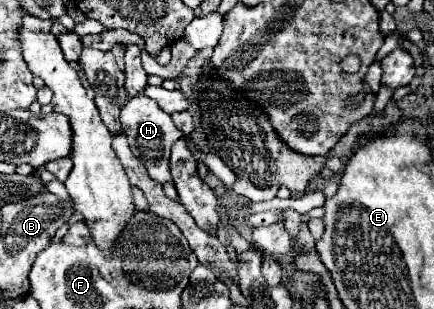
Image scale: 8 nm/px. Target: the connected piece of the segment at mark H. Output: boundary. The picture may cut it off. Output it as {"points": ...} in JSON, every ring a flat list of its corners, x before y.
{"points":[[138,94,130,98,120,112,120,122,124,128,124,134,128,138,128,144,138,160,142,160,144,168,152,176,152,180,158,180,158,184,172,182,170,174,170,142,176,142,182,138,182,132,172,124,170,114,166,114,152,98,146,98,144,94]]}

